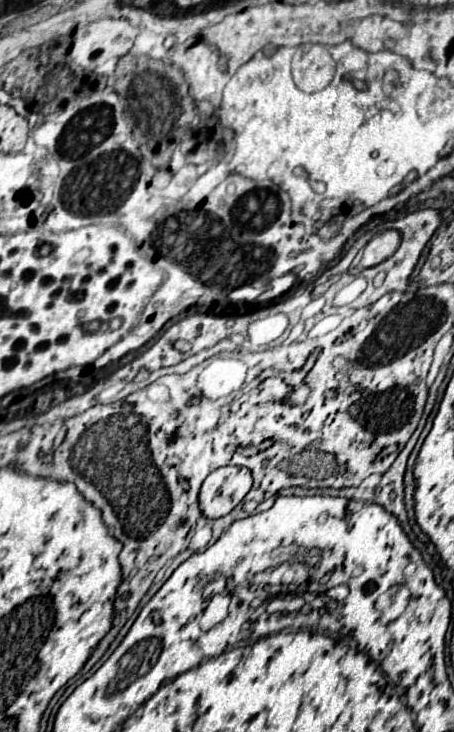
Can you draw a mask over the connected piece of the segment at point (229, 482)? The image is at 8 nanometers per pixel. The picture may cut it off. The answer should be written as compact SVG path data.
M240 466L214 470L200 488L198 504L206 518L222 518L232 512L252 488L252 472Z

